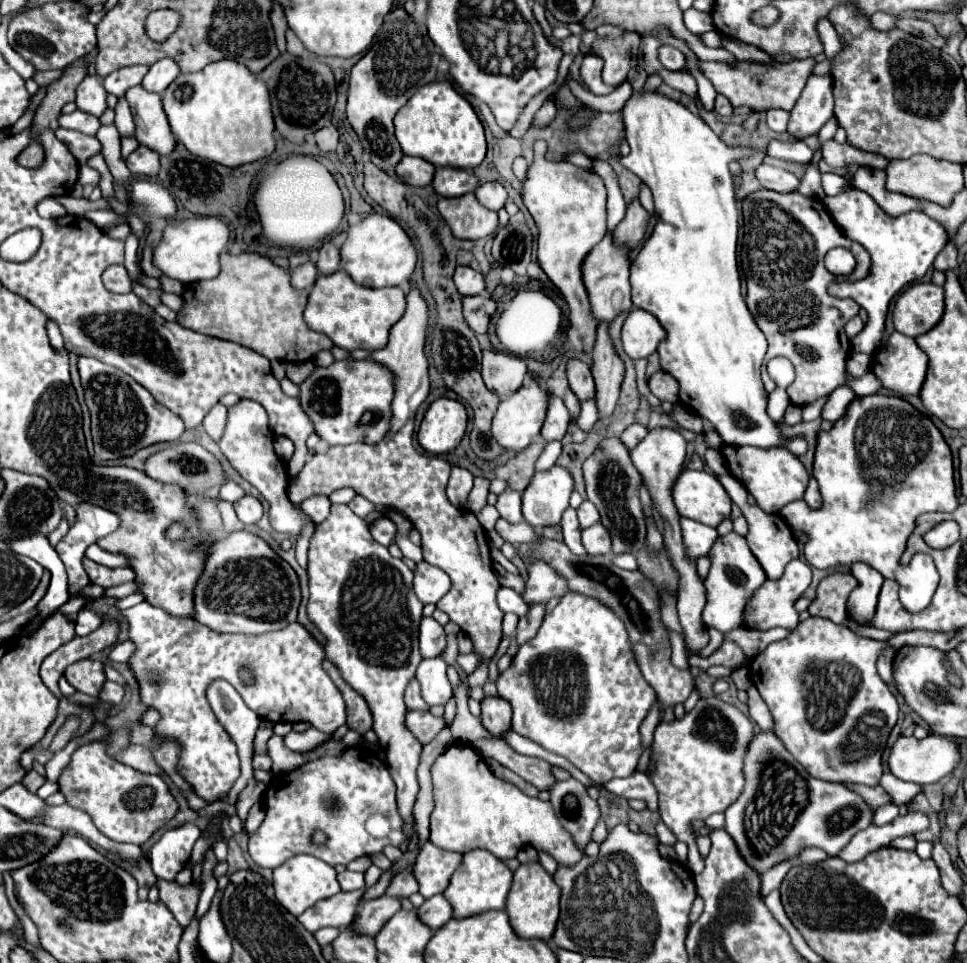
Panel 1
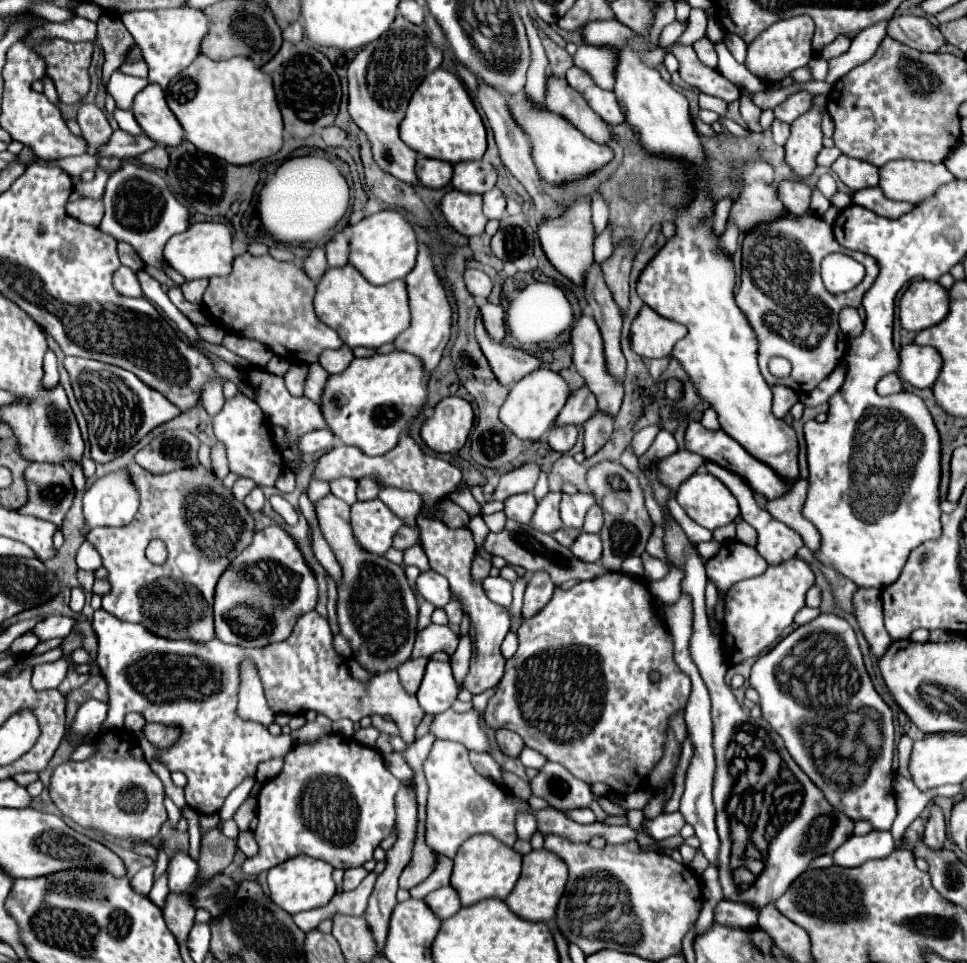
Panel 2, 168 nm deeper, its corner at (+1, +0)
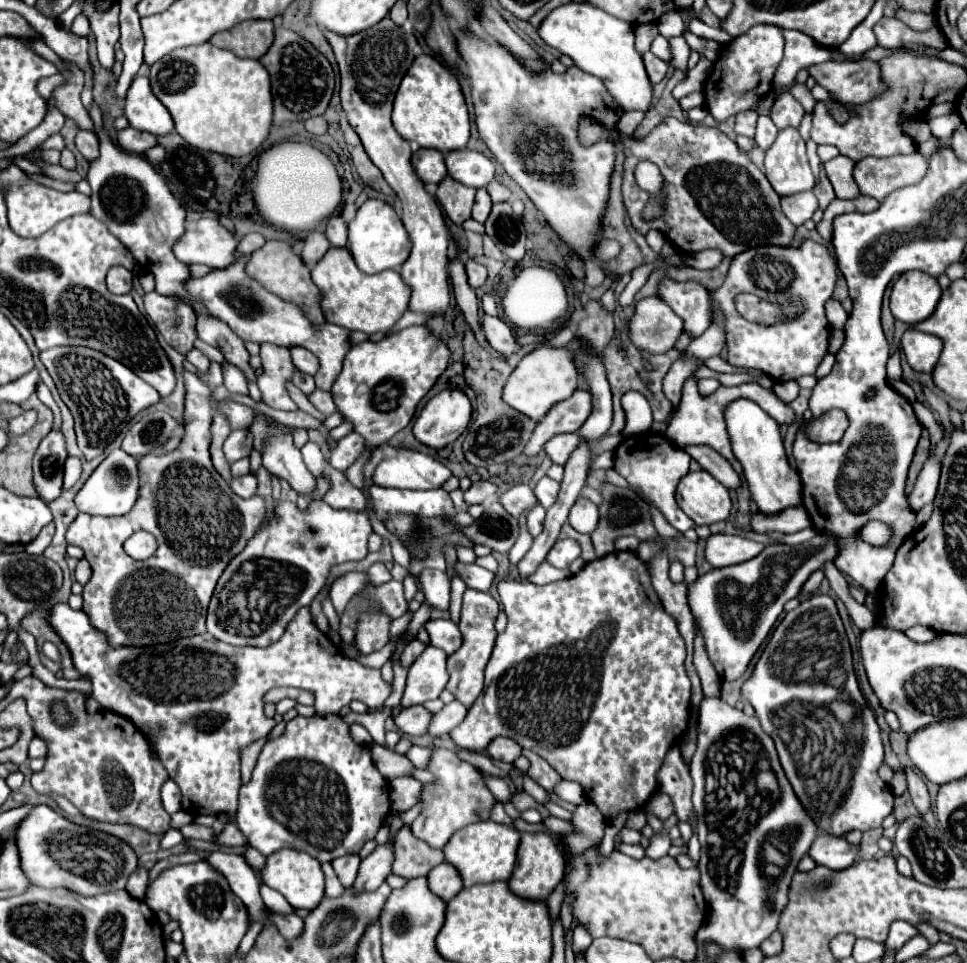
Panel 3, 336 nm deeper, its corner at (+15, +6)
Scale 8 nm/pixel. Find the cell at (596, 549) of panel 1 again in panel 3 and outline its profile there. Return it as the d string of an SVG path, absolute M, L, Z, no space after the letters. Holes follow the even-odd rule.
M558 540L548 552L546 560L556 568L568 568L580 556L580 546L576 540Z

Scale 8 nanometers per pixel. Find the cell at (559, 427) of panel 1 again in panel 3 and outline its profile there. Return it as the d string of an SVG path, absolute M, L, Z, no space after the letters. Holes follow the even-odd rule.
M558 434L552 440L546 442L544 450L546 454L552 458L554 464L564 466L572 454L572 450L576 450L578 446L578 436L576 434Z

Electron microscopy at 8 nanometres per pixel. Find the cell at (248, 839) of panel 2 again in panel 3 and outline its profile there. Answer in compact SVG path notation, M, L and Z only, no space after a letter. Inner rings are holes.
M248 848L248 852L244 852L244 856L248 858L250 866L252 866L256 872L260 872L260 870L262 870L262 866L264 866L266 858L264 858L264 856L260 856L260 854L258 854L258 850L254 850L254 848Z

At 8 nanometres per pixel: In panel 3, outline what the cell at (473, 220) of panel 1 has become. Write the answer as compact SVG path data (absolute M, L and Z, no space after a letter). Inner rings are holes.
M446 176L436 190L436 200L440 202L448 218L458 226L470 218L474 196L476 196L476 188L464 186L450 176Z

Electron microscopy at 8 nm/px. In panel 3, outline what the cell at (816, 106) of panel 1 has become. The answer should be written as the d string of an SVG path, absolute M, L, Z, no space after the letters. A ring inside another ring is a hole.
M796 128L778 132L776 142L766 152L766 178L778 196L792 196L812 190L814 176L806 156L806 144Z

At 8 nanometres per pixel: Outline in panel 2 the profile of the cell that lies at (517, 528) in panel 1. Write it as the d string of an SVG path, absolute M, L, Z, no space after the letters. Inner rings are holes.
M496 512L496 514L490 514L490 516L482 516L482 518L484 518L484 522L488 524L490 532L500 532L500 530L504 530L504 526L506 526L506 516L504 516L504 512Z

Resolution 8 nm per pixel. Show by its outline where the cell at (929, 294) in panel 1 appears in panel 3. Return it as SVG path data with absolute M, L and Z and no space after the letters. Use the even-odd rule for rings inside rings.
M910 270L894 282L890 294L890 310L896 320L914 326L936 310L940 294L942 290L936 278L920 270Z

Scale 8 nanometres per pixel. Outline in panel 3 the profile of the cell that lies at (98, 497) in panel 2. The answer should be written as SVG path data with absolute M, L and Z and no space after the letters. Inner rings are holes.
M122 448L112 450L106 460L92 472L92 476L86 480L82 490L76 494L76 506L80 512L94 514L94 516L122 516L130 512L138 498L138 458L132 458Z

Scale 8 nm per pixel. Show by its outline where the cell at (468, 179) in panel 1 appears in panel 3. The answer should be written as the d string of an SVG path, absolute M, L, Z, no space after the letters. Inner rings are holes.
M468 148L448 152L446 168L448 176L474 188L484 188L494 178L494 164L490 162L490 158Z

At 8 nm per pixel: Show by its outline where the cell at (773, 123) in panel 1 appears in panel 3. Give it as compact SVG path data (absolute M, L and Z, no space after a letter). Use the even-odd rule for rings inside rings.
M760 116L758 118L758 126L756 126L756 136L754 136L756 144L762 150L768 150L774 144L776 134L778 134L778 128L774 126L774 122L768 116Z

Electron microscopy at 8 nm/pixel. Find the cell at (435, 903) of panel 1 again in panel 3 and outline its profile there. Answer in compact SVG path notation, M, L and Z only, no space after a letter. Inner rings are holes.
M442 862L440 866L436 866L436 868L430 870L428 884L430 884L432 892L438 894L440 898L444 898L446 902L452 896L456 896L456 892L462 890L462 886L464 886L460 872L452 864L448 864L448 862Z

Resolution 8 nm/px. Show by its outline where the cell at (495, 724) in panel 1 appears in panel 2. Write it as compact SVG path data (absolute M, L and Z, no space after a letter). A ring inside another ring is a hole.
M508 728L496 730L496 744L498 744L498 748L500 748L506 756L512 756L512 758L518 758L520 750L524 748L522 738L520 738L516 732L508 730Z

